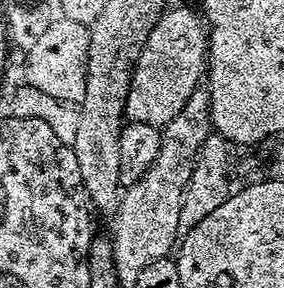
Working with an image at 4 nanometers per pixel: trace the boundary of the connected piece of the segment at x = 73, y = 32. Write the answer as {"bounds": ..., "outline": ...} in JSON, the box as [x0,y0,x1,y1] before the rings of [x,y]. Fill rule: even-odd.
{"bounds":[21,20,91,105],"outline":[[[72,20],[50,23],[33,48],[26,51],[26,60],[21,67],[22,79],[29,86],[37,86],[37,90],[42,90],[53,98],[78,105],[85,98],[90,41],[91,30],[88,25]]]}

